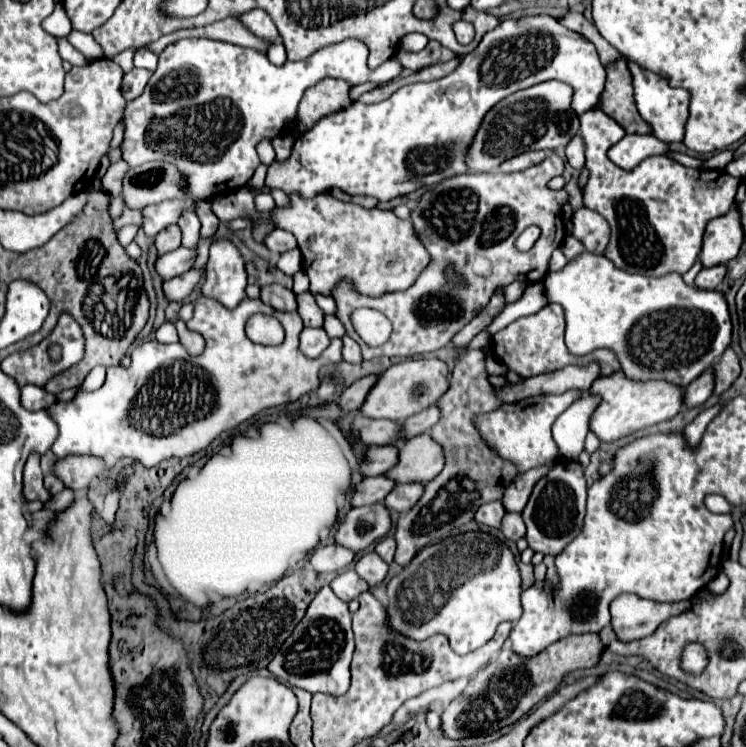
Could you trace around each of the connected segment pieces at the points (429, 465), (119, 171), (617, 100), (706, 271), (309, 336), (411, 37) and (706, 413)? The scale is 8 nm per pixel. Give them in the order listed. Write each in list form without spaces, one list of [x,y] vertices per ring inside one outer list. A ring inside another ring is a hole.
[[[429,436],[409,438],[399,450],[399,464],[387,472],[395,482],[429,482],[445,466],[443,448]]]
[[[123,160],[109,166],[107,174],[103,176],[103,192],[107,192],[109,198],[113,198],[113,196],[117,196],[121,192],[121,180],[127,174],[127,170],[129,170],[129,166]]]
[[[625,60],[607,66],[607,84],[601,94],[599,108],[615,118],[627,134],[651,134],[651,126],[647,126],[637,112],[631,74]]]
[[[723,264],[713,266],[713,268],[703,268],[695,278],[695,286],[705,288],[705,290],[715,290],[721,284],[721,280],[725,278],[725,272],[727,272],[727,268]]]
[[[305,328],[301,332],[301,344],[299,350],[307,356],[307,358],[319,358],[321,352],[329,346],[331,338],[327,336],[327,332],[323,328]]]
[[[407,34],[407,36],[401,38],[401,46],[405,50],[411,50],[411,52],[423,50],[427,46],[427,42],[429,42],[429,38],[423,36],[423,34]]]
[[[715,404],[715,406],[711,406],[711,408],[705,408],[703,412],[699,412],[697,414],[697,418],[691,422],[691,424],[687,424],[687,428],[685,428],[685,438],[687,438],[687,442],[691,444],[691,446],[697,446],[699,444],[699,440],[701,440],[701,436],[703,436],[703,432],[705,432],[705,426],[709,424],[709,420],[713,418],[713,416],[717,416],[719,414],[719,408],[723,408],[723,404]]]

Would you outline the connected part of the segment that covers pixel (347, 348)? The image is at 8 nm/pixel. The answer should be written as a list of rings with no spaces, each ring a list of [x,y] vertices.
[[[343,336],[343,360],[357,364],[361,362],[361,352],[359,352],[359,344],[355,340],[351,340],[349,336]]]

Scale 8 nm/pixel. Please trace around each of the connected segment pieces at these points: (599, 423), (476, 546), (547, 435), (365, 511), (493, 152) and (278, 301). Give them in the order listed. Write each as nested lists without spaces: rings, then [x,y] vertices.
[[[623,370],[607,376],[607,378],[597,378],[589,390],[591,394],[599,394],[603,400],[593,412],[589,428],[599,436],[601,442],[615,442],[635,430],[641,430],[645,426],[663,422],[673,418],[679,408],[683,406],[683,388],[675,386],[671,382],[661,382],[661,380],[631,380],[623,374]]]
[[[481,530],[463,532],[445,538],[437,544],[425,546],[413,558],[413,562],[387,584],[389,624],[413,640],[425,640],[441,632],[449,638],[453,652],[469,654],[481,648],[485,642],[489,642],[501,622],[517,622],[521,618],[523,614],[521,594],[523,594],[521,572],[507,544],[503,544],[489,532],[481,532]]]
[[[569,390],[567,394],[543,394],[539,398],[521,400],[515,404],[503,404],[499,410],[489,414],[481,414],[475,418],[475,424],[487,444],[505,460],[511,460],[519,472],[545,466],[557,458],[557,444],[551,436],[551,426],[557,416],[567,410],[581,394],[577,390]]]
[[[381,502],[371,506],[351,508],[345,520],[339,524],[335,542],[351,550],[365,550],[377,540],[385,538],[391,530],[391,512]]]
[[[547,80],[515,92],[495,104],[485,116],[467,156],[471,172],[493,172],[501,162],[529,150],[557,150],[579,132],[579,116],[571,108],[573,90],[559,80]]]
[[[263,286],[261,288],[261,300],[269,306],[273,306],[275,310],[297,310],[297,302],[295,302],[295,294],[291,290],[287,290],[285,286]]]

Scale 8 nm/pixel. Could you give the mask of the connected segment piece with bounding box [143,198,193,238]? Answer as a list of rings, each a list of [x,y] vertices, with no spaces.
[[[167,200],[167,202],[159,202],[153,206],[147,206],[143,210],[143,230],[149,238],[155,238],[155,234],[163,228],[167,228],[169,224],[177,224],[179,214],[183,212],[183,208],[193,210],[193,200]]]

